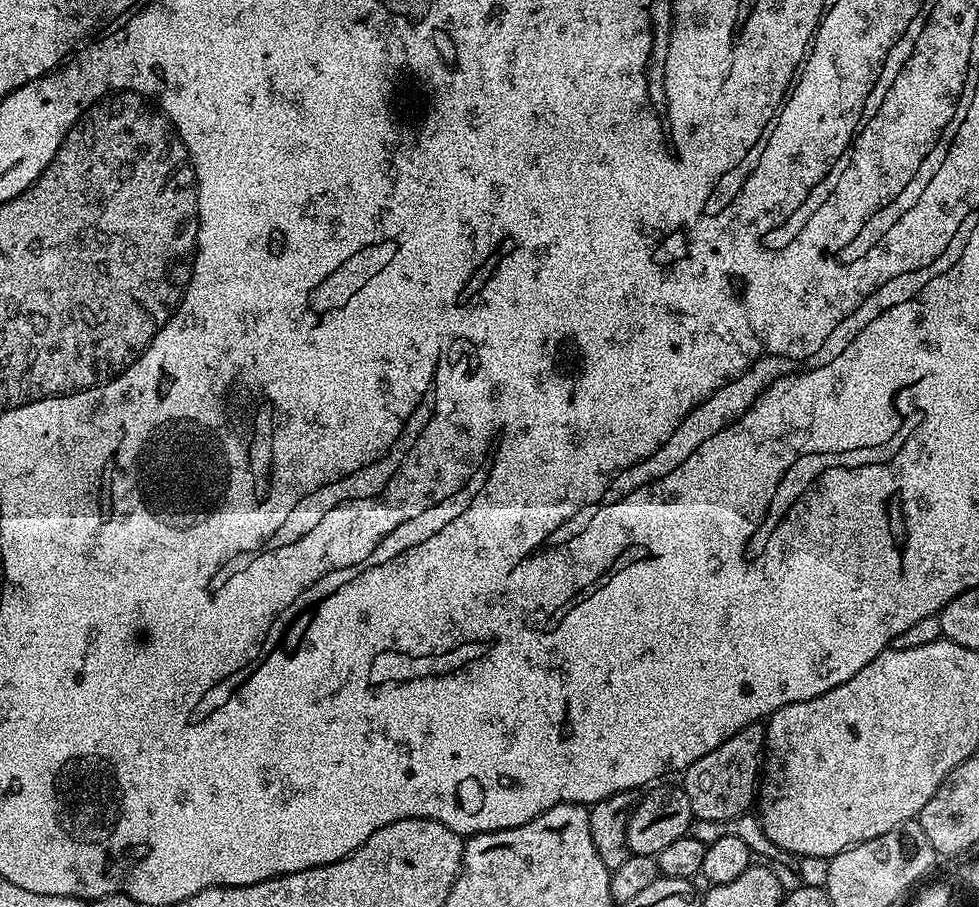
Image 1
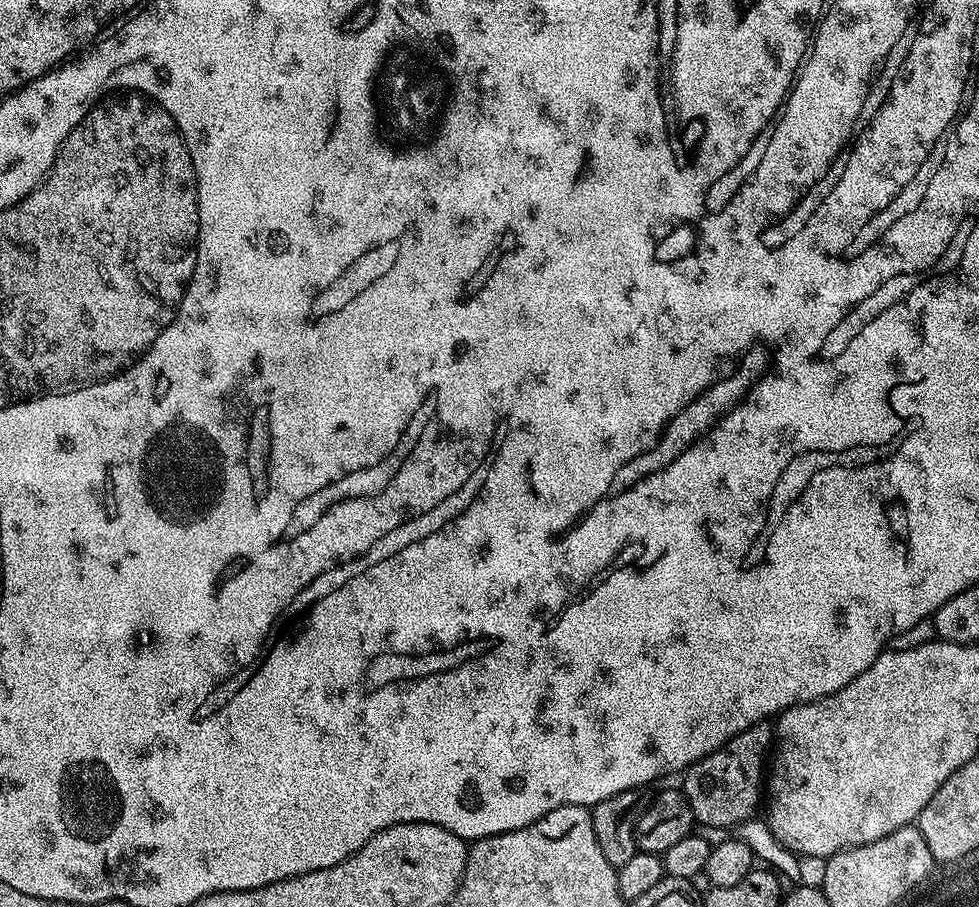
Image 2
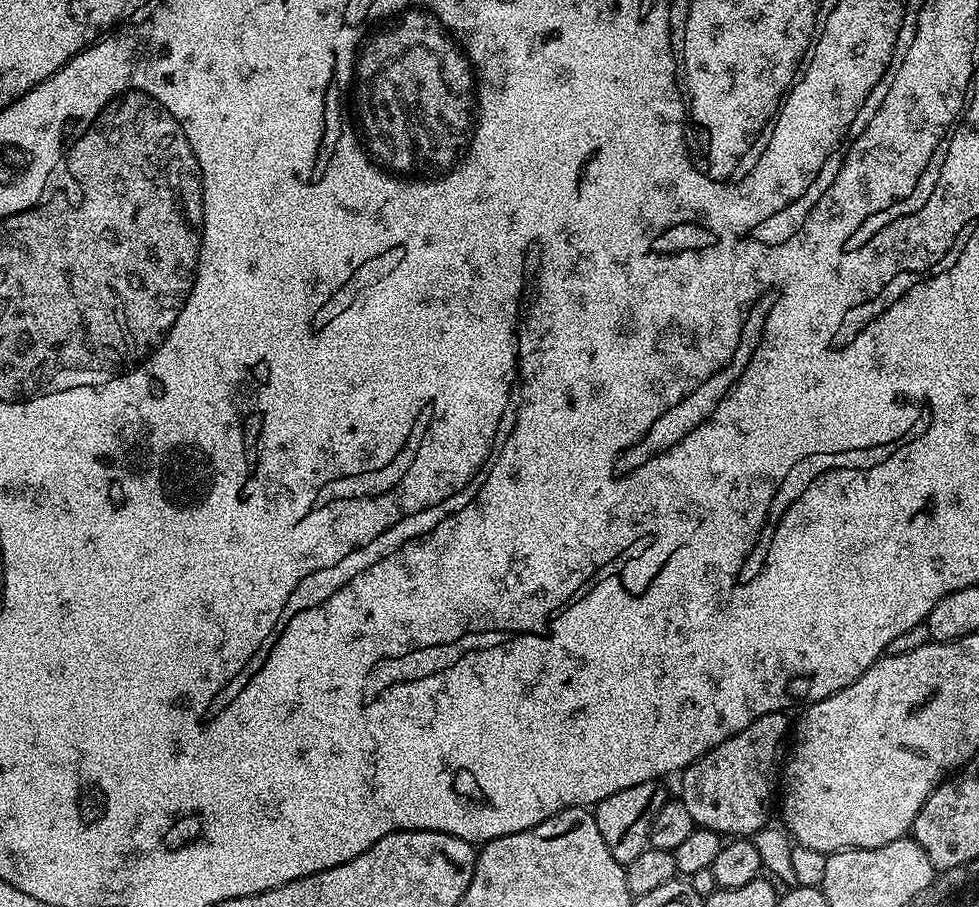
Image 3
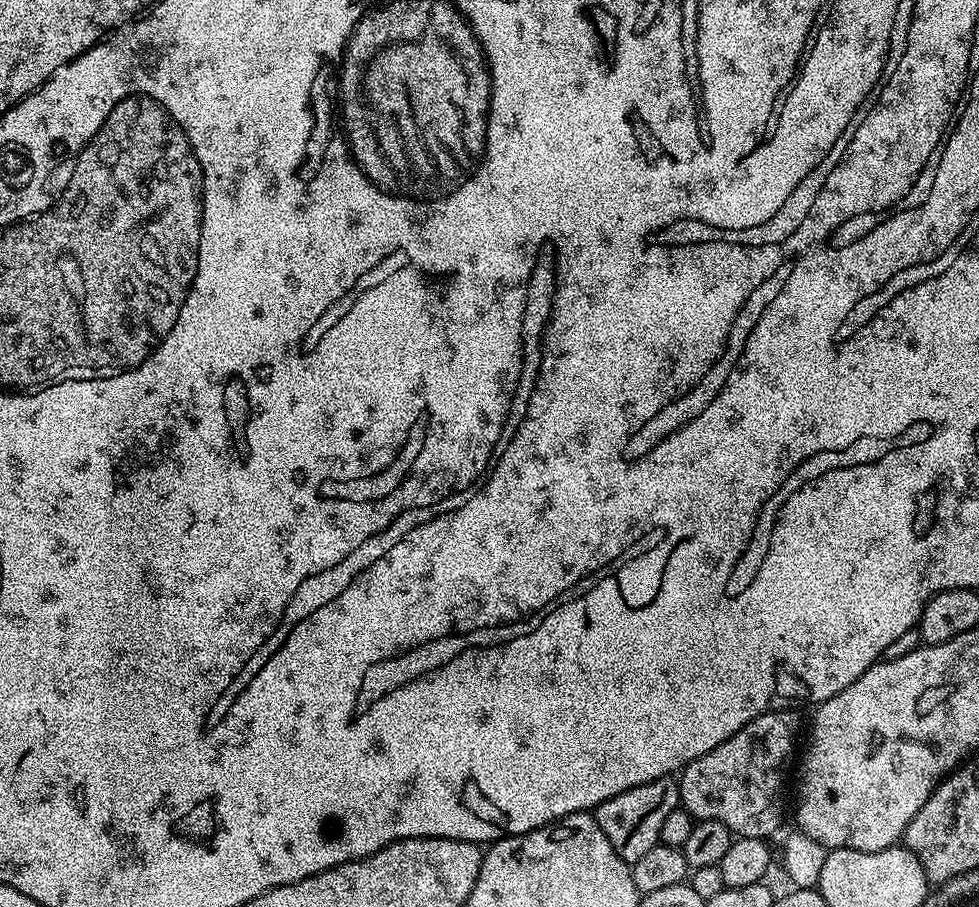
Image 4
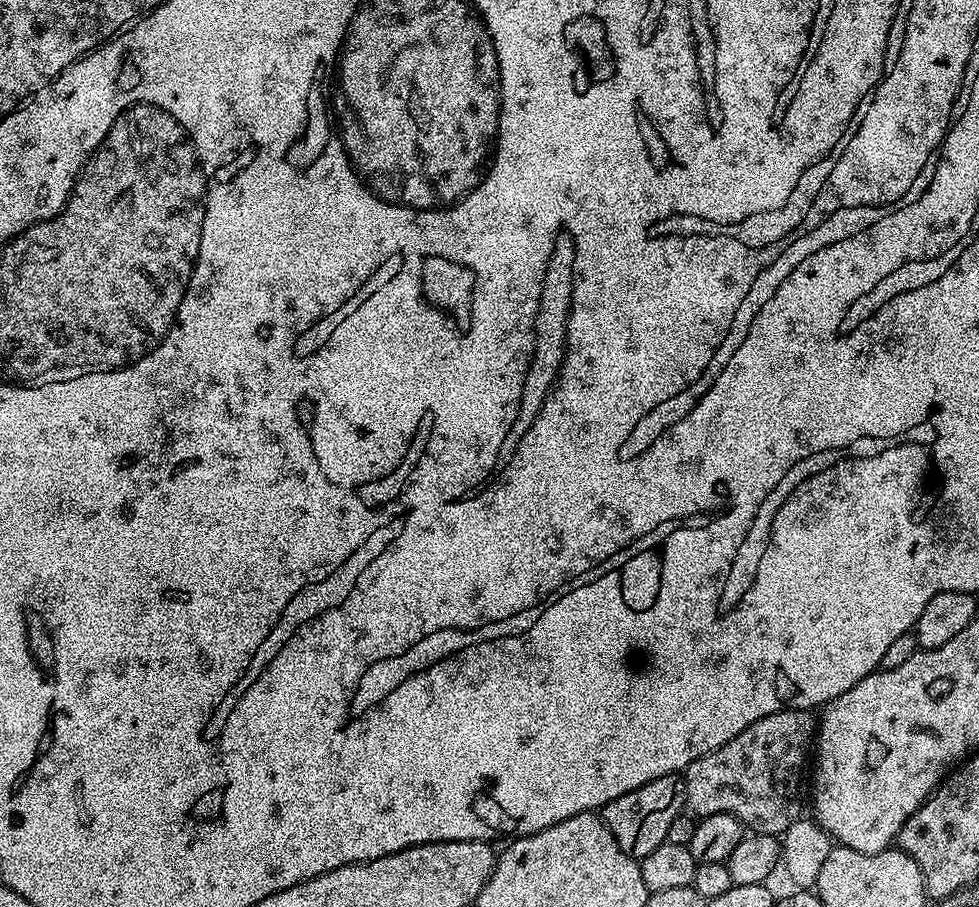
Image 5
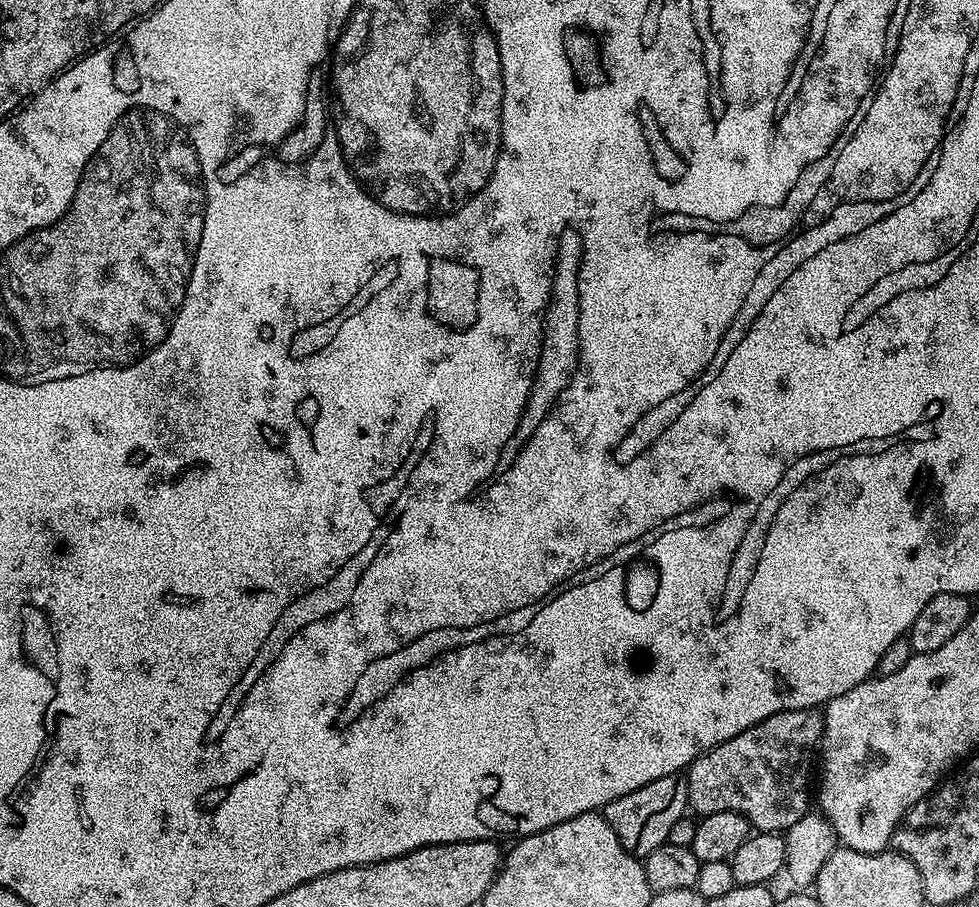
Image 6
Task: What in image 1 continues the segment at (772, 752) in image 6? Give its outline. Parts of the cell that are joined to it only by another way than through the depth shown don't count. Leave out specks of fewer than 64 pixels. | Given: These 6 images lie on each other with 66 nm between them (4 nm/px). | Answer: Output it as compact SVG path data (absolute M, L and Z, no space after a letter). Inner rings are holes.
M757 722L738 730L734 738L726 738L722 746L710 750L698 762L684 769L682 787L690 798L690 810L698 820L737 820L753 807L762 779L762 765L766 755L766 728Z

